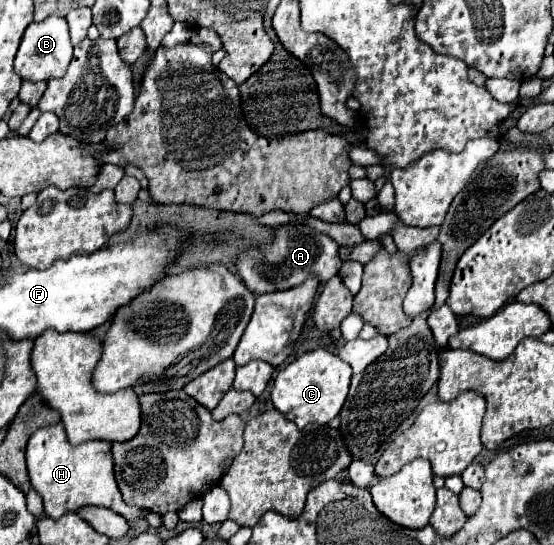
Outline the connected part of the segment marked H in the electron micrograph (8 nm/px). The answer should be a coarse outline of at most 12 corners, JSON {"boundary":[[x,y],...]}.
{"boundary":[[63,425],[27,443],[45,515],[85,505],[147,519],[115,483],[111,445],[69,445]]}

